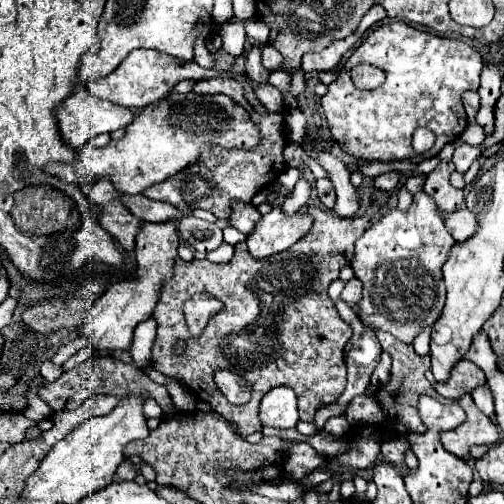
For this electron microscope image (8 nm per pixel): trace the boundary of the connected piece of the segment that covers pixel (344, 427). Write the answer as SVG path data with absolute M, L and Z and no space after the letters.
M333 416L325 424L325 432L333 434L333 436L345 436L349 432L349 428L351 426L349 426L349 422L347 422L345 416Z

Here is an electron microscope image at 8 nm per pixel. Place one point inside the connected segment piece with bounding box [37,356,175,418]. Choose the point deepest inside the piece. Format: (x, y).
(110, 376)

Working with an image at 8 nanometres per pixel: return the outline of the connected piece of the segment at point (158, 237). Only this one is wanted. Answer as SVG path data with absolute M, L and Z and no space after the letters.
M143 222L135 238L135 244L137 244L135 276L127 282L111 284L105 290L105 294L99 300L95 300L95 304L89 310L89 324L83 328L83 334L87 334L93 340L93 346L97 348L97 356L111 356L111 350L129 350L135 326L151 318L153 306L157 306L157 298L161 294L161 286L165 278L173 274L173 262L177 258L177 246L179 246L177 224L175 222L161 222L161 224Z

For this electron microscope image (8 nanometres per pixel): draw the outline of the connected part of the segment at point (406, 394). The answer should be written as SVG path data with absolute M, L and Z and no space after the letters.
M375 330L375 334L377 334L379 342L381 342L381 348L387 350L387 352L393 356L391 380L377 392L377 400L379 400L381 408L383 408L383 412L387 414L387 426L389 426L391 430L397 428L399 434L401 434L401 432L407 432L407 430L415 430L415 432L421 432L421 434L423 434L427 428L425 428L425 424L421 422L419 412L417 412L419 396L425 394L425 396L431 396L431 398L443 402L443 404L451 404L447 398L439 396L439 394L433 390L433 386L427 382L427 378L425 378L425 372L429 370L431 358L429 358L429 354L427 354L427 356L417 356L411 344L399 342L399 340L393 338L389 332Z

